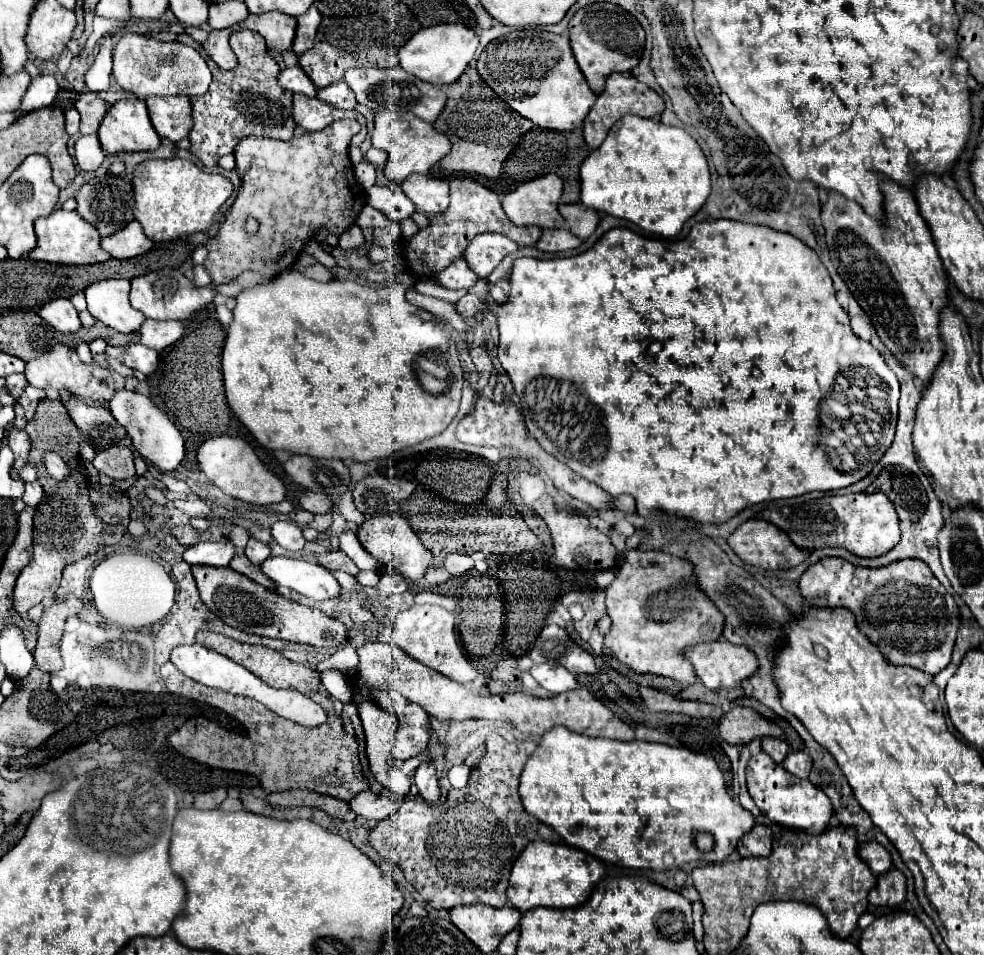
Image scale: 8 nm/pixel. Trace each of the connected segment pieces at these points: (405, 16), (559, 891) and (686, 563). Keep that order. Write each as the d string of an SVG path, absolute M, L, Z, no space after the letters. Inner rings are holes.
M398 2L396 6L398 10L394 8L392 12L388 10L384 14L372 14L368 22L362 22L358 18L346 18L346 24L332 24L332 20L336 18L322 20L314 48L300 56L300 66L316 84L316 88L340 82L344 78L344 72L352 66L388 68L398 64L396 56L400 46L404 46L404 42L408 42L414 36L414 32L420 30L420 22L404 2Z
M530 842L516 860L516 866L510 874L508 886L508 902L526 912L534 906L550 906L550 908L574 908L584 904L596 884L604 878L604 862L596 856L576 850L568 844L550 844L550 842Z
M614 526L610 528L610 540L614 546L622 546L620 552L626 554L620 572L606 588L606 608L612 624L604 636L604 644L634 672L650 672L682 684L694 684L696 672L684 660L682 652L690 644L718 640L724 630L724 614L696 584L694 564L690 560L660 550L628 550L626 536L618 534Z

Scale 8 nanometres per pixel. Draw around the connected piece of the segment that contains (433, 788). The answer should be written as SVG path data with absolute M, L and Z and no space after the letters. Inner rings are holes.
M422 762L416 768L414 774L414 782L420 790L420 796L430 802L430 804L442 804L440 802L440 786L438 786L438 774L436 774L436 766L432 762Z

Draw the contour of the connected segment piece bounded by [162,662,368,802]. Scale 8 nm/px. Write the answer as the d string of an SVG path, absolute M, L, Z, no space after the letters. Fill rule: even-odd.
M172 662L162 666L162 678L168 690L176 696L186 696L190 700L206 702L214 708L224 710L242 724L242 732L226 730L202 716L190 718L180 730L170 737L171 746L178 752L212 768L222 768L236 772L254 774L260 778L266 792L282 792L290 788L306 788L318 794L326 794L344 802L350 802L358 792L368 788L368 780L360 770L358 760L358 742L354 736L348 736L342 726L342 718L334 712L334 704L326 692L316 692L316 702L326 710L328 720L316 728L304 728L292 720L284 720L270 712L268 708L252 702L244 696L234 696L222 690L208 688L186 678ZM236 736L248 736L250 744L236 744Z

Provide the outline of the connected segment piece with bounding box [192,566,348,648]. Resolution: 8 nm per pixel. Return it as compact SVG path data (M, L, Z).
M192 566L192 574L202 602L232 628L268 638L312 644L318 648L336 648L348 638L348 632L342 622L326 616L316 608L306 608L302 604L282 598L280 594L272 594L270 590L252 582L244 574L232 570L230 566Z

